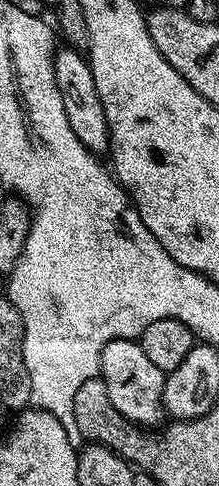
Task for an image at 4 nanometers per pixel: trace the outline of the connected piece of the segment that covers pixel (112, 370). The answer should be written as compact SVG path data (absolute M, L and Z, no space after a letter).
M116 338L108 342L101 353L99 376L105 381L107 396L111 396L111 404L115 404L117 411L123 412L123 416L127 416L127 420L146 428L157 428L162 425L163 403L161 397L165 387L165 372L148 360L140 341L131 338Z

